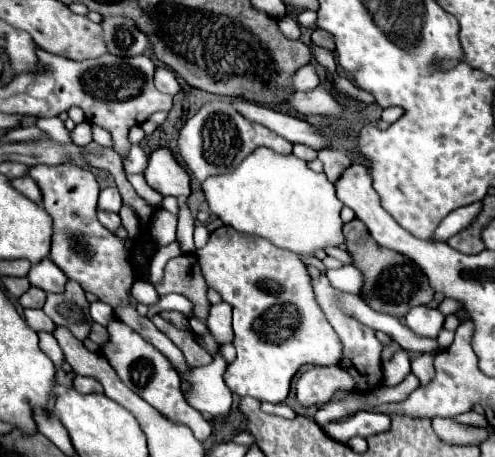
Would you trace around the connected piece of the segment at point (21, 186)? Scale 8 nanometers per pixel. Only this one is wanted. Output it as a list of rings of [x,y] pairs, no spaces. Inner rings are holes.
[[[23,176],[23,178],[15,178],[15,180],[11,180],[11,184],[21,192],[21,194],[25,194],[29,200],[33,200],[33,202],[37,202],[37,204],[41,204],[41,200],[43,200],[43,194],[39,192],[39,186],[35,184],[35,180],[31,180],[29,176]]]

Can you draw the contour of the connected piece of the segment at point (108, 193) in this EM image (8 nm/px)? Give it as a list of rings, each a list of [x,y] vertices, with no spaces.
[[[105,188],[99,194],[99,208],[101,210],[109,210],[109,212],[119,212],[121,208],[121,194],[117,188]]]

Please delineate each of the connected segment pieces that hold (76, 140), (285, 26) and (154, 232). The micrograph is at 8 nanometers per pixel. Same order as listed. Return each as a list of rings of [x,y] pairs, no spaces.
[[[81,122],[81,124],[77,124],[75,130],[71,130],[71,140],[73,140],[73,144],[77,144],[77,146],[87,146],[89,142],[93,142],[89,122]]]
[[[283,16],[281,20],[279,20],[279,28],[281,28],[281,32],[287,36],[287,38],[293,38],[293,40],[297,40],[299,38],[299,24],[291,18],[291,16]]]
[[[161,208],[151,218],[151,238],[157,246],[171,244],[175,240],[175,228],[177,228],[177,216]]]

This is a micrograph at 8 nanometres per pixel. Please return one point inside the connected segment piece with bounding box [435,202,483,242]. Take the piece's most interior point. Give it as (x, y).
(462, 217)

